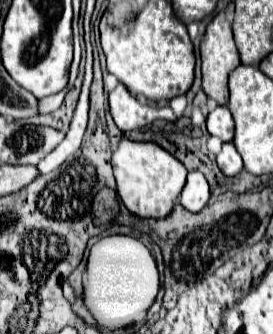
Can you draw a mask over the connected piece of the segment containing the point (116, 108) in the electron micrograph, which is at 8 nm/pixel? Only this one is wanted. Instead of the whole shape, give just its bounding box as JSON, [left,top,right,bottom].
[109,83,177,131]

